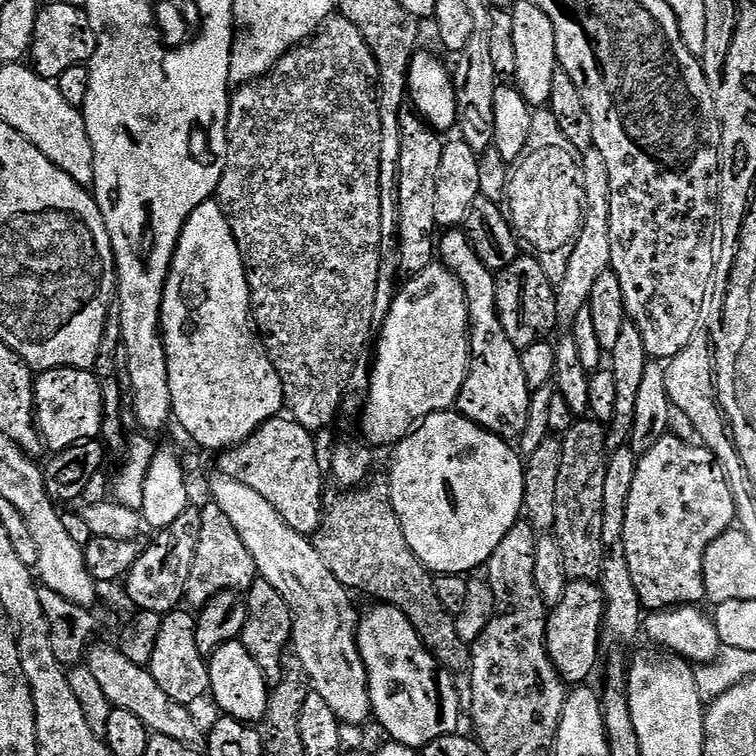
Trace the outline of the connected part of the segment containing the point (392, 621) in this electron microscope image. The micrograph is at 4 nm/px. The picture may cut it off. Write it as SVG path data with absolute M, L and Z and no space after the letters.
M377 603L368 613L361 615L356 630L356 645L362 654L362 662L368 675L368 693L372 703L372 716L397 744L422 750L430 742L443 736L451 736L460 724L460 692L456 689L453 673L443 667L439 660L421 642L420 635L402 610L389 604Z

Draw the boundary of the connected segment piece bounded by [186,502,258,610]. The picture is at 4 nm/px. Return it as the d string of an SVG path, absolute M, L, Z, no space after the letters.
M205 503L200 508L202 534L198 534L198 550L194 554L194 567L190 570L190 582L186 582L186 600L193 609L199 610L215 595L223 592L247 593L248 588L258 579L256 563L242 542L242 534L234 530L234 522L217 504Z

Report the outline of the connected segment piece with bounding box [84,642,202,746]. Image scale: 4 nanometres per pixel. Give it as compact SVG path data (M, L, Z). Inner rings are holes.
M99 642L90 644L85 653L84 664L90 670L90 674L97 679L97 683L101 684L101 689L105 691L106 698L111 702L113 708L132 712L142 720L149 731L157 735L174 738L175 741L193 746L201 741L202 733L196 727L187 705L175 702L170 698L155 682L147 667L134 664L122 654L117 645L99 644ZM199 739L200 741L198 741Z

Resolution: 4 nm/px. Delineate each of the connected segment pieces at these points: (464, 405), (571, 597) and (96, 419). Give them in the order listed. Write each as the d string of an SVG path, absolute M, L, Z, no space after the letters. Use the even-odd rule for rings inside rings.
M464 230L457 231L451 240L451 235L444 234L438 240L438 260L445 268L449 268L462 282L466 302L468 303L468 326L470 329L470 363L468 366L468 377L460 391L460 397L456 400L455 407L460 415L467 420L473 420L478 426L482 426L487 432L495 436L501 436L503 440L515 441L526 430L528 411L532 401L532 393L528 390L526 374L522 374L522 362L520 361L521 349L506 338L506 330L502 330L502 322L496 313L496 276L487 268L478 257L476 257L474 246L468 241Z
M572 580L562 601L553 605L548 614L546 646L554 670L568 686L580 686L592 676L596 659L600 656L600 636L604 626L604 595L599 585L591 580Z
M55 368L49 372L41 372L35 377L36 385L36 427L40 429L40 438L45 445L52 447L53 453L66 450L83 440L97 439L101 434L100 427L105 427L106 419L103 410L102 390L99 379L87 368Z

